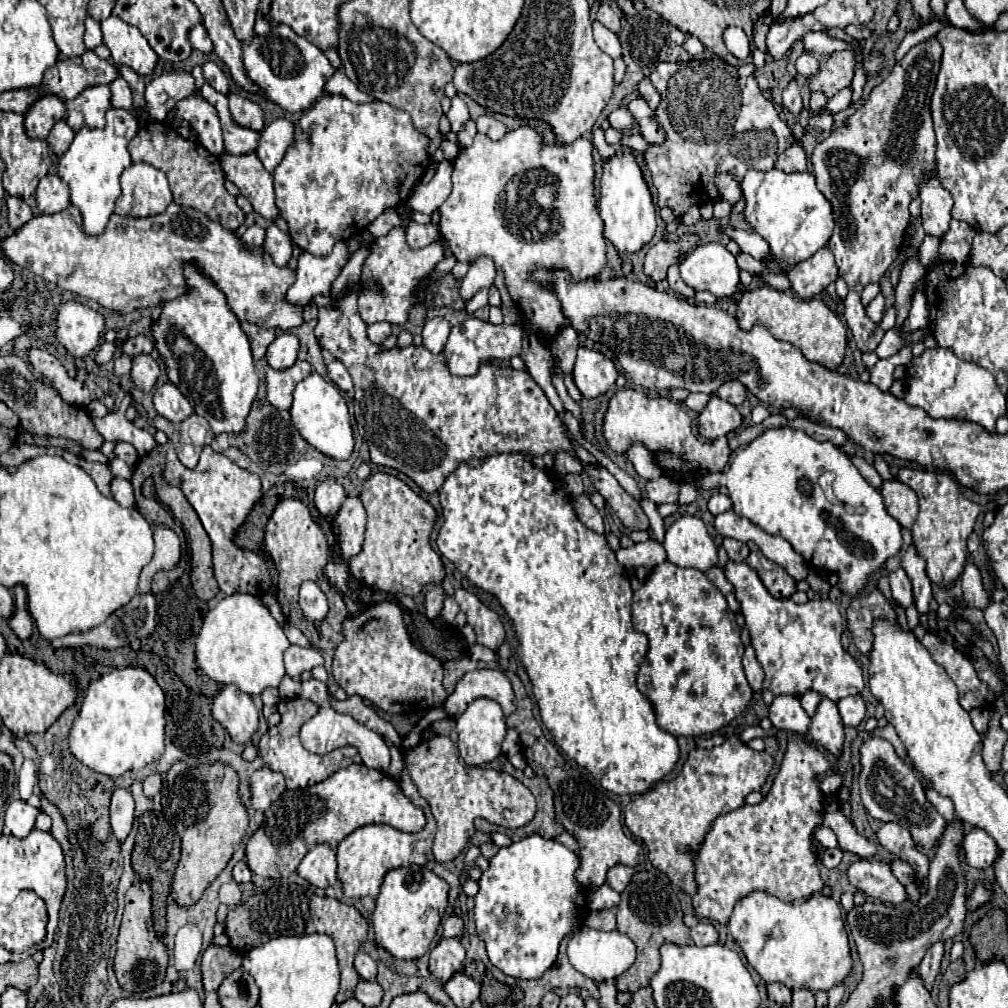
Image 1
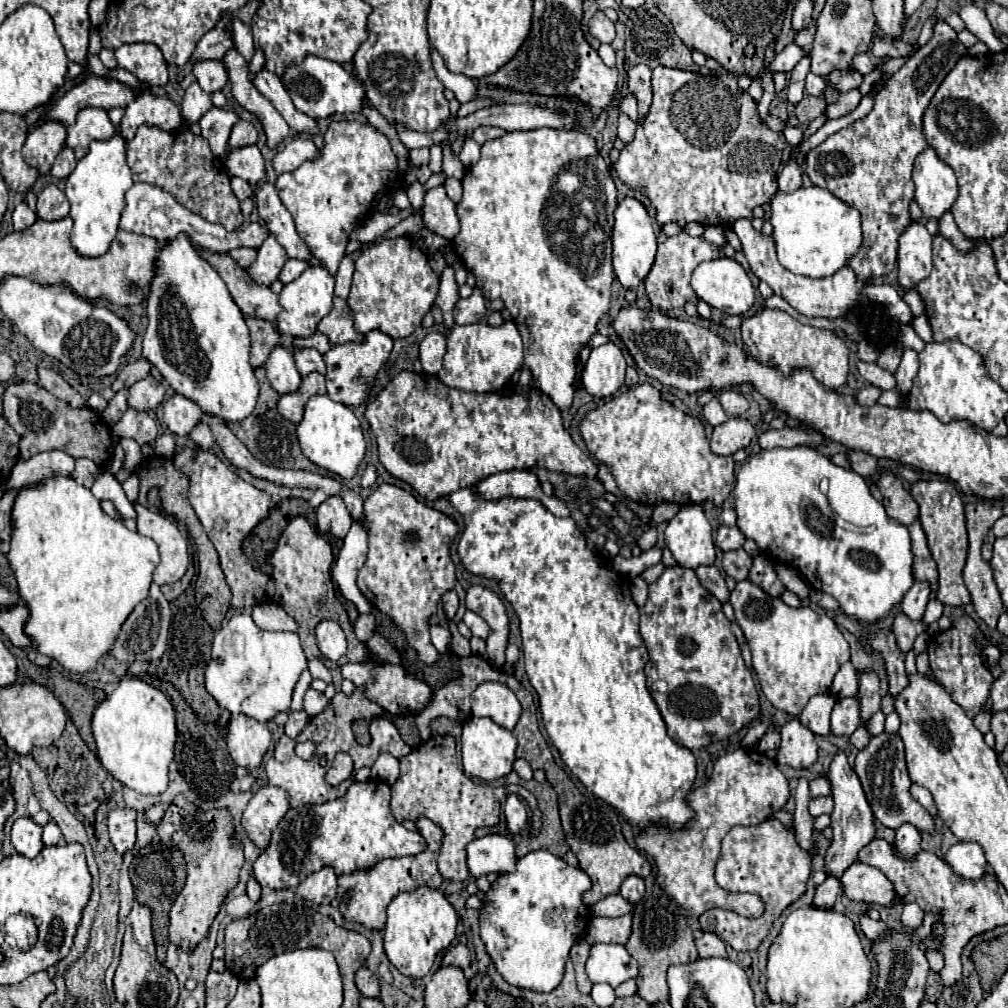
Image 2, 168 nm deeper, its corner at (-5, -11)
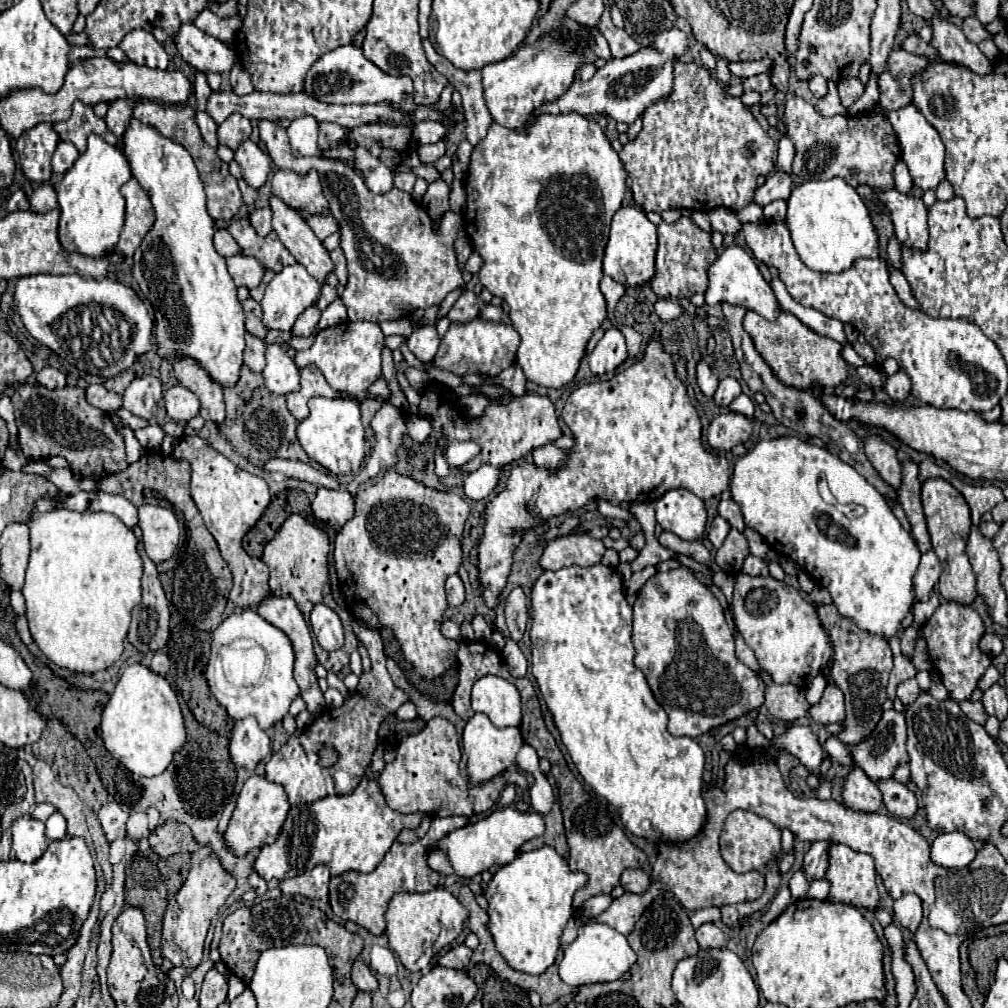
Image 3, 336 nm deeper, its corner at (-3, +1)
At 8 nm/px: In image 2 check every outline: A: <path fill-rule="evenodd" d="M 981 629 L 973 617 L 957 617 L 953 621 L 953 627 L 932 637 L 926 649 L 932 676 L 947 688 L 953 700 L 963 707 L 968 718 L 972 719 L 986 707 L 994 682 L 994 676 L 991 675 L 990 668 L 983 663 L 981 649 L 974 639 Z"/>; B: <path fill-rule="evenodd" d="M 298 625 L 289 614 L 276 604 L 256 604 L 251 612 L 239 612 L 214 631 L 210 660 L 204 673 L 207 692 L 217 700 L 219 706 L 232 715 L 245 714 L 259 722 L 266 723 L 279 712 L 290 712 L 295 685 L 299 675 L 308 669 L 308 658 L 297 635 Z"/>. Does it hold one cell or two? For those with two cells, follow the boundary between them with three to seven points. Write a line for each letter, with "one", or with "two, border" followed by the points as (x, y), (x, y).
A: one
B: two, border (251, 612), (252, 619), (264, 629), (287, 630), (295, 633)

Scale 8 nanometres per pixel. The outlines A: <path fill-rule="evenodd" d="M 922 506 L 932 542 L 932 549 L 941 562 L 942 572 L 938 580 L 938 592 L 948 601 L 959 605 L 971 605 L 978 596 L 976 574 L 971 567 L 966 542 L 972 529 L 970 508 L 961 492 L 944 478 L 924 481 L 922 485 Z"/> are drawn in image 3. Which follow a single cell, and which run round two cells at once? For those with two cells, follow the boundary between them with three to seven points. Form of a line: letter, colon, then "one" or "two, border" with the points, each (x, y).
A: one

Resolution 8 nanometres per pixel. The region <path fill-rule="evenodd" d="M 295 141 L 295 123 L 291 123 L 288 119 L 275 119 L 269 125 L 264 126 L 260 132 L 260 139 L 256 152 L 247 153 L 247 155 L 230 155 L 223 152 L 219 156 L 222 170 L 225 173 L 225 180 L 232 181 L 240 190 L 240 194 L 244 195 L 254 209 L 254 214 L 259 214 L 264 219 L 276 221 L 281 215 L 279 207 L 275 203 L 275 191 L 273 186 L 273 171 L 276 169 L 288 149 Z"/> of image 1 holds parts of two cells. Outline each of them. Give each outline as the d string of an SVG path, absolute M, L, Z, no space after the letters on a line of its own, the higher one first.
M275 119L260 132L256 155L270 174L282 161L295 141L295 123L288 119Z
M223 152L219 156L225 180L232 181L254 209L264 219L276 221L281 215L275 203L273 174L270 174L256 153L247 155L230 155Z

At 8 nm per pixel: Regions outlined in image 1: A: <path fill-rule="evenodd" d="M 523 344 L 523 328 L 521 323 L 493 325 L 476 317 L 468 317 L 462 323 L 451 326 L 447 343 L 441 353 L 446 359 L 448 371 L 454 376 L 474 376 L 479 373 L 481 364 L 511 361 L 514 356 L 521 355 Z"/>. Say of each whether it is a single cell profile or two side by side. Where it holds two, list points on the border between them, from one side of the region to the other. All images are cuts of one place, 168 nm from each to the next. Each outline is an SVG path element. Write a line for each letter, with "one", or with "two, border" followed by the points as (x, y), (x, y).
A: one

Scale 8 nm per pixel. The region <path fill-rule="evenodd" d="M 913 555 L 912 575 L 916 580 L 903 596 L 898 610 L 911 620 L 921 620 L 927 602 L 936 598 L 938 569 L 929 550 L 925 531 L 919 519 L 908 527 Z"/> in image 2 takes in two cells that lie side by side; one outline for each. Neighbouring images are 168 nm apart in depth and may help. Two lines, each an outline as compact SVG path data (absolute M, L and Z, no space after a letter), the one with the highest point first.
M919 519L908 527L913 555L912 575L917 582L925 581L931 587L930 600L936 598L938 588L938 569L929 550L925 531Z
M915 581L913 586L903 596L898 610L902 611L911 620L921 620L923 613L925 613L927 602L930 601L930 592L931 587L927 582Z

